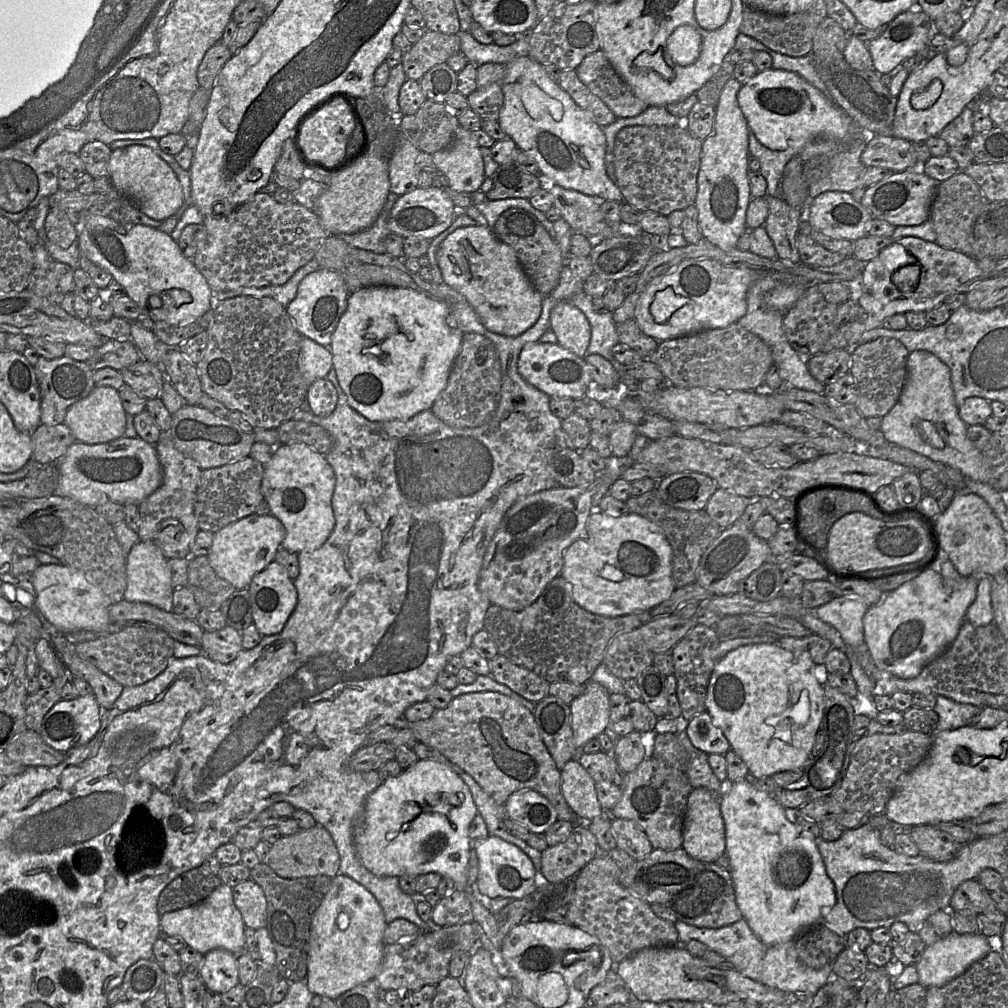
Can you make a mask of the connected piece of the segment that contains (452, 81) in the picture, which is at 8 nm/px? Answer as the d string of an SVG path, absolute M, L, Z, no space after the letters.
M447 63L433 66L419 81L427 99L435 102L443 102L457 91L458 76Z

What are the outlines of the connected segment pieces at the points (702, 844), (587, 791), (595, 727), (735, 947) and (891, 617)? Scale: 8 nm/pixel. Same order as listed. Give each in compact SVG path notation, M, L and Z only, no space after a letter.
M694 788L689 795L682 848L690 857L705 863L715 863L725 853L725 824L720 809L720 796L707 788Z
M579 760L568 761L560 770L560 774L562 794L577 818L592 821L605 814L608 818L611 816L601 808L596 783L579 764Z
M597 682L585 684L583 694L575 698L570 706L573 741L576 748L604 733L610 724L609 692Z
M744 918L720 928L700 928L677 920L675 927L679 934L679 945L686 945L690 940L704 943L733 964L734 970L743 976L766 986L790 992L797 997L811 996L830 981L833 976L833 963L828 963L820 969L804 965L798 958L794 941L783 944L766 945L750 929Z
M928 569L892 592L884 593L882 601L870 606L863 617L864 641L875 665L899 678L916 677L956 639L966 611L976 598L977 585L976 576L962 576L960 580L945 579L940 573Z

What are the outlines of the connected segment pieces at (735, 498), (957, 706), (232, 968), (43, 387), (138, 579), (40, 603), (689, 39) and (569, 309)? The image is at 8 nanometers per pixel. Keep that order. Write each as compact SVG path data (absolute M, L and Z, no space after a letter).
M717 488L708 500L705 511L722 529L731 527L743 515L750 504L747 498Z
M936 695L936 704L933 710L938 715L938 723L929 734L934 737L941 731L957 729L969 724L971 718L979 714L982 707L956 702L945 696Z
M214 949L204 955L199 977L206 990L223 994L239 984L235 954L225 949Z
M41 356L34 368L40 389L40 419L43 425L62 424L70 406L86 397L95 387L94 371L84 361L77 361L67 356L54 359L47 359Z
M139 541L126 556L127 588L124 600L150 604L164 611L172 611L173 593L171 573L167 558L161 550L150 541Z
M40 564L32 573L36 593L35 609L57 630L92 630L107 632L120 631L127 623L112 624L109 608L114 605L100 588L91 584L80 570L63 564Z
M681 25L668 38L666 50L672 61L679 66L689 66L700 56L702 37L690 25Z
M558 301L550 314L551 329L558 344L585 358L591 338L591 326L585 314L568 301Z

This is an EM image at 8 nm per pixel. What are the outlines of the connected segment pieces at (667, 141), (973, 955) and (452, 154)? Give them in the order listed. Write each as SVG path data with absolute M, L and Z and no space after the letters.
M629 126L615 139L616 184L624 201L638 210L668 216L693 205L698 189L698 173L703 141L687 128L678 126Z
M952 932L947 937L927 946L916 964L919 981L925 988L941 987L961 976L977 961L985 958L994 948L993 939L980 934L958 934Z
M460 126L452 143L432 155L437 169L446 175L453 190L469 193L480 190L485 179L484 161L472 131Z

